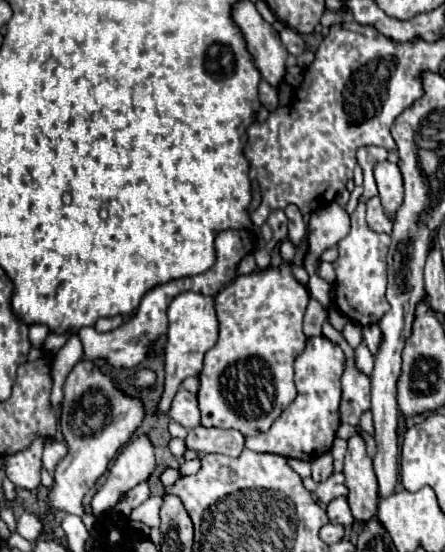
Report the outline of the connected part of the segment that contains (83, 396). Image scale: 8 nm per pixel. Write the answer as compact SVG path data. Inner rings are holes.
M90 360L78 362L66 378L64 402L62 402L60 426L68 444L68 454L54 470L54 484L46 496L46 514L62 510L82 518L91 536L101 535L99 520L94 515L87 515L82 508L82 498L88 490L94 488L96 480L106 472L108 462L116 456L122 444L126 444L132 432L140 426L144 418L142 402L126 396L118 390L110 376L102 374Z

